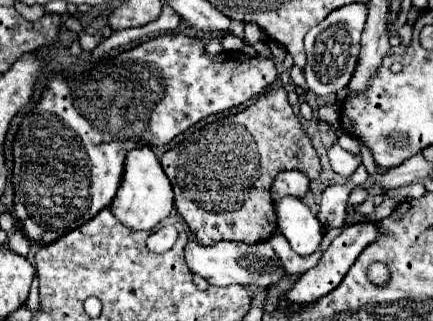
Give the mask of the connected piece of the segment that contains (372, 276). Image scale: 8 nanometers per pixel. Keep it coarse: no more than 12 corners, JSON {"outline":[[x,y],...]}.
{"outline":[[384,263],[368,267],[368,279],[374,285],[386,285],[390,271]]}

